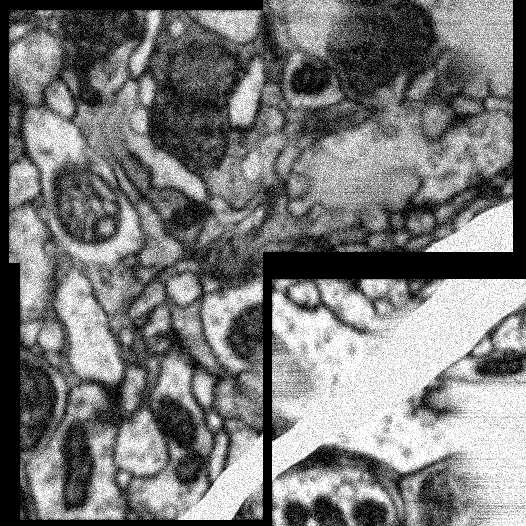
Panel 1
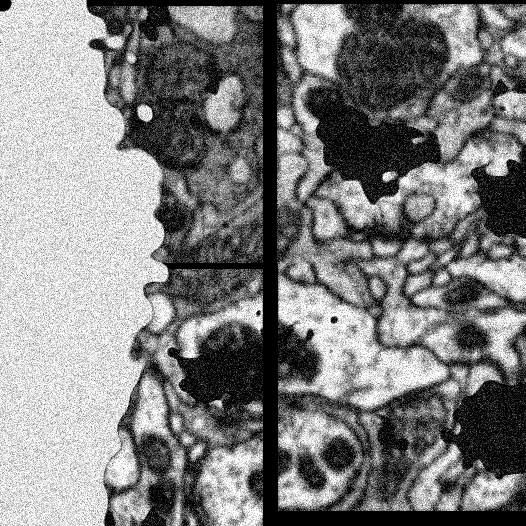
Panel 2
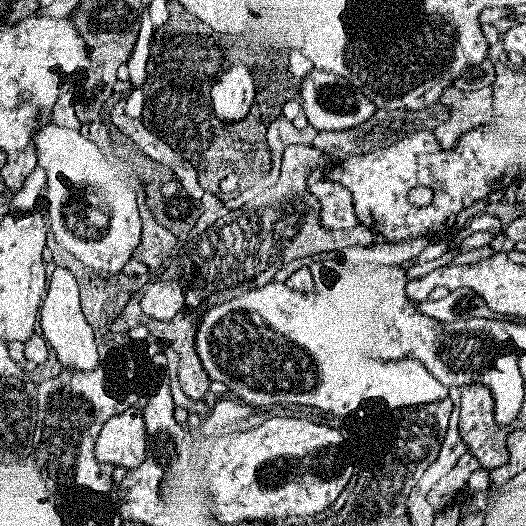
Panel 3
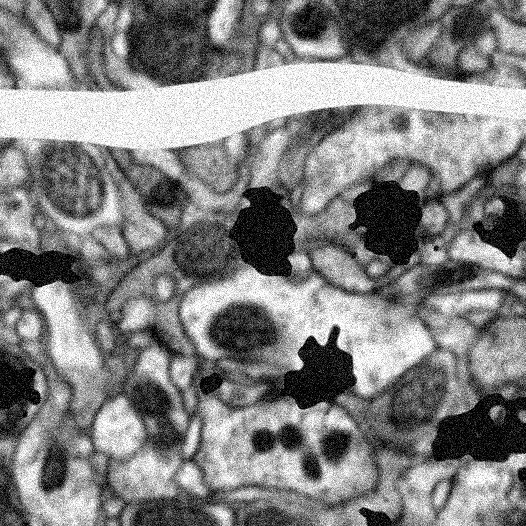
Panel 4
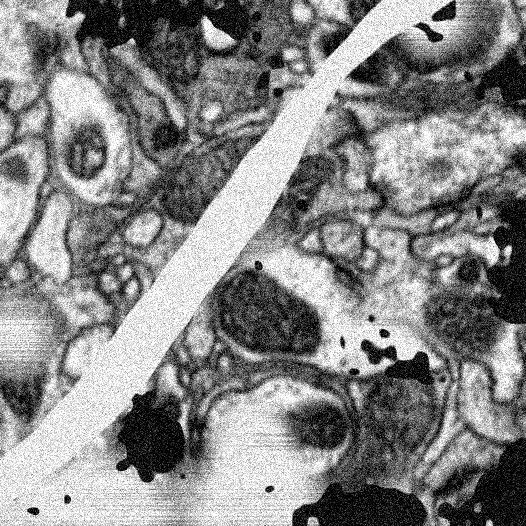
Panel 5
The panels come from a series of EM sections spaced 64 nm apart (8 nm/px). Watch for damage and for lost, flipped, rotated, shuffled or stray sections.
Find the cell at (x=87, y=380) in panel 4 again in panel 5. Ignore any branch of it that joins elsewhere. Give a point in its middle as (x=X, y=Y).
(x=47, y=249)

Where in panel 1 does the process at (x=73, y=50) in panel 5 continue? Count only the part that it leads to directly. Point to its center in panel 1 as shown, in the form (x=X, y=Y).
(x=58, y=98)

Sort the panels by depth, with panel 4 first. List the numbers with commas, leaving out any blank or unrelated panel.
4, 1, 2, 3, 5

